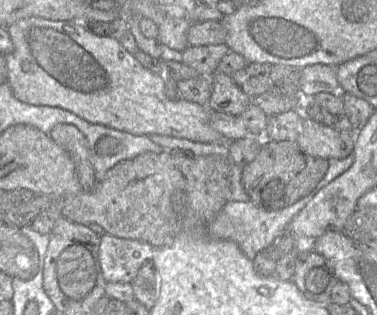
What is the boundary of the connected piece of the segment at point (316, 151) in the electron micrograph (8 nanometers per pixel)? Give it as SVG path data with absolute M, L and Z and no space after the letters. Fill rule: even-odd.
M302 113L298 146L307 154L326 160L343 159L353 152L355 133L340 133Z

